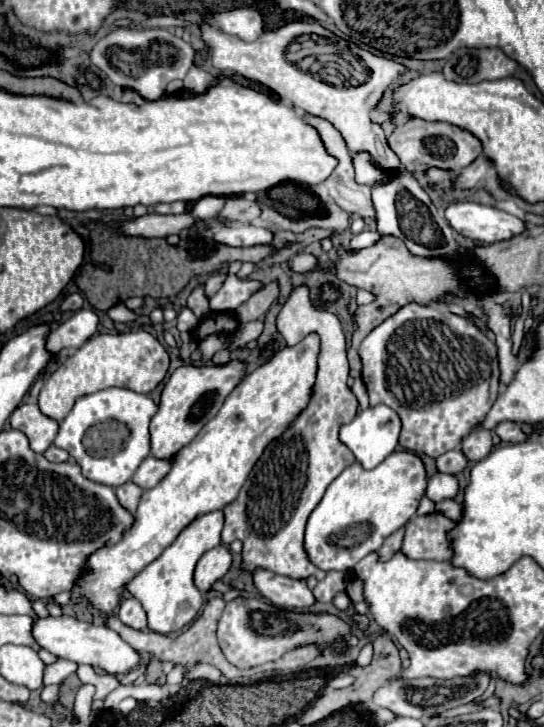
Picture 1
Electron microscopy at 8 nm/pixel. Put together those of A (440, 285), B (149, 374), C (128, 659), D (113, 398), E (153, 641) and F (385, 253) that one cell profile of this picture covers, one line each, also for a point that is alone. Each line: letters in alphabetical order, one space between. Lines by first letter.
A F
B
C
D
E

